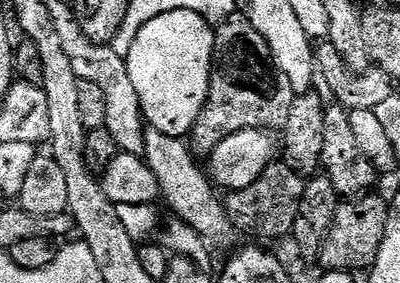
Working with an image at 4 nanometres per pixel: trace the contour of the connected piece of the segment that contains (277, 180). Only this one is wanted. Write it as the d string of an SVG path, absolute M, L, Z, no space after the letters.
M272 162L268 168L253 182L253 186L245 186L236 192L228 191L225 196L227 217L231 220L231 227L237 233L244 232L247 236L256 236L259 240L274 240L279 242L292 235L299 202L303 197L304 177L297 175L290 166L282 162Z

